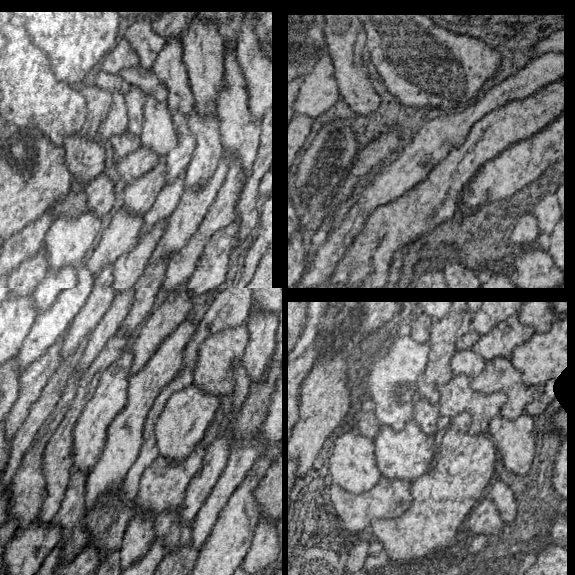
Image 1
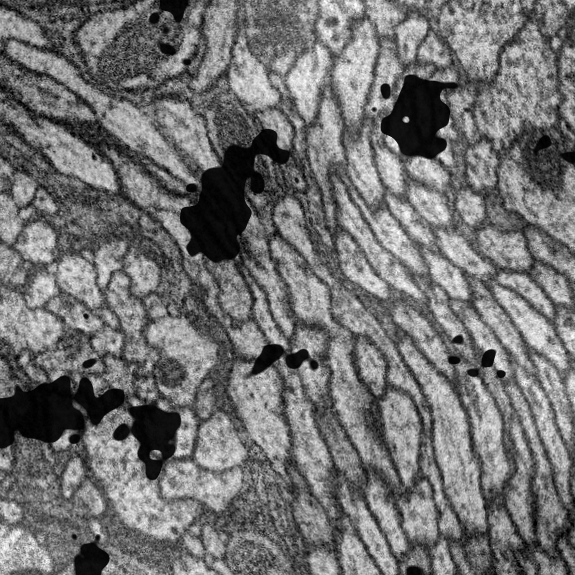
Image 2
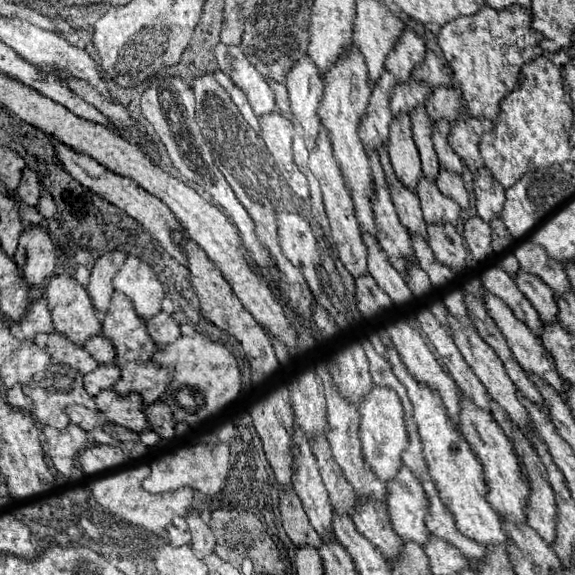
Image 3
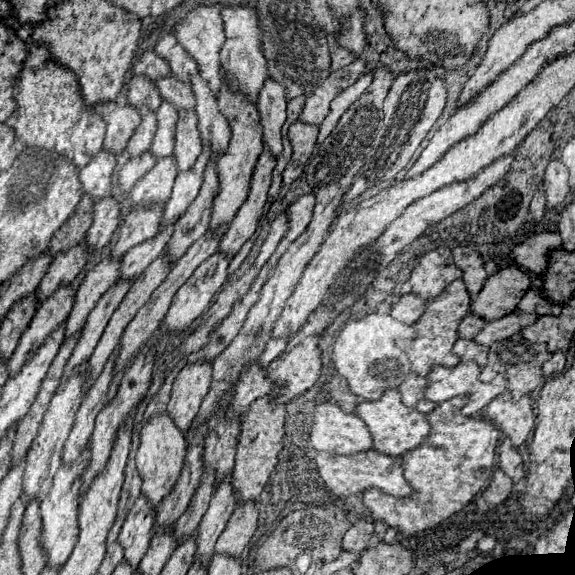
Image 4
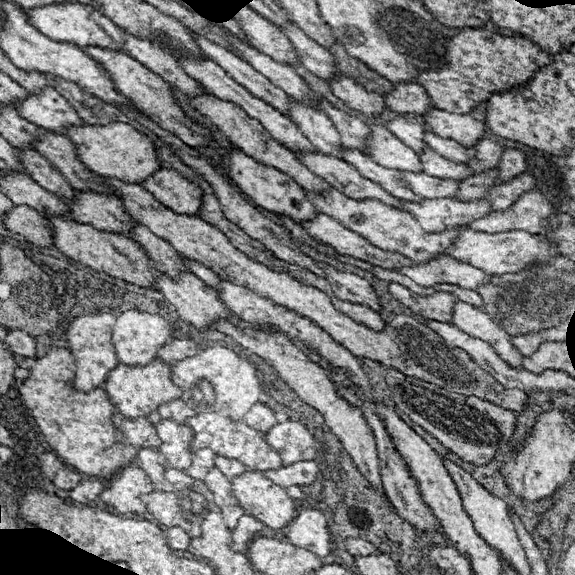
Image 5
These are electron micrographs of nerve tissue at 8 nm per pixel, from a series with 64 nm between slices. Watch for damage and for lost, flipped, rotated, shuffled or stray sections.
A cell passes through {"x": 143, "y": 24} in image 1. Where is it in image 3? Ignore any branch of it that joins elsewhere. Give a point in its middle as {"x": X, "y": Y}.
{"x": 410, "y": 51}

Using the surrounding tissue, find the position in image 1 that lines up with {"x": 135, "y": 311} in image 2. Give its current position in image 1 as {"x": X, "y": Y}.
{"x": 440, "y": 332}

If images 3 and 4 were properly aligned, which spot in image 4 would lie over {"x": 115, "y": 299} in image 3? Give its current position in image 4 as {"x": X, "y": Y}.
{"x": 459, "y": 286}

